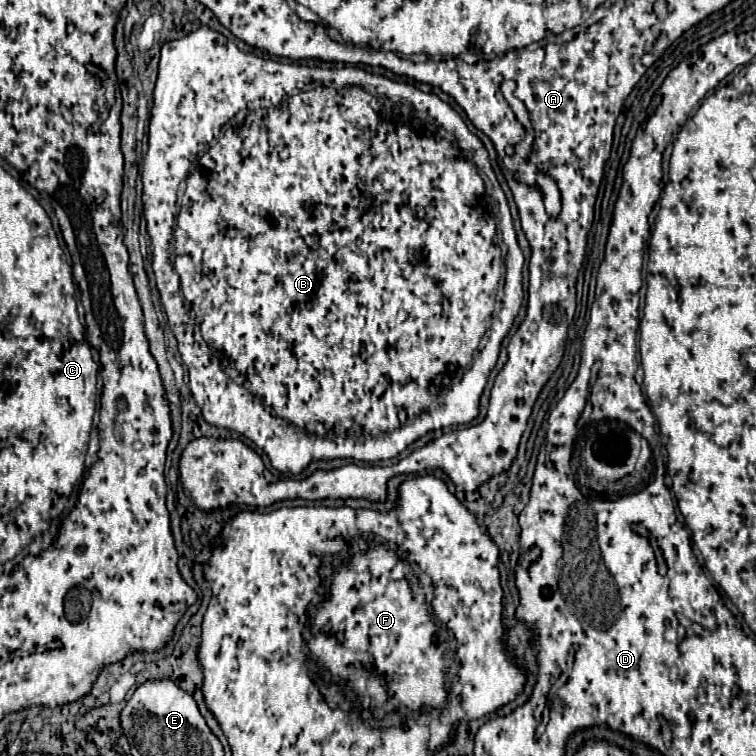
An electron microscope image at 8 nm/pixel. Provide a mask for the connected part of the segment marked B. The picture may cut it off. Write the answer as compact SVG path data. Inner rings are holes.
M201 26L201 28L199 28L199 30L195 30L195 32L191 32L191 34L187 34L187 36L183 36L183 38L179 38L179 40L171 40L171 42L165 42L165 46L163 46L163 48L161 48L161 62L159 62L159 76L157 76L157 84L155 84L155 102L153 102L153 110L151 110L151 122L149 122L149 132L148 132L148 148L147 148L147 156L145 156L145 160L143 160L143 162L142 162L142 165L141 165L141 180L142 180L142 182L143 182L143 191L142 191L142 202L143 202L143 212L145 212L145 220L147 220L147 234L149 234L149 238L150 238L150 243L151 243L151 252L153 252L153 272L155 272L155 280L157 280L157 290L159 290L159 294L161 294L161 304L163 304L163 308L165 308L165 314L167 314L167 320L169 320L169 326L171 326L171 330L173 330L173 334L175 334L175 338L177 338L177 342L179 342L179 352L181 352L181 358L183 358L183 364L185 364L185 368L187 368L187 370L189 370L189 388L191 388L191 394L193 394L193 398L195 398L195 402L197 402L197 406L199 406L199 408L201 408L201 412L203 412L203 418L205 418L205 420L207 420L207 422L209 422L209 424L211 424L211 426L217 426L217 428L227 428L227 430L231 430L231 432L237 432L237 434L243 434L243 436L245 436L245 438L249 438L249 440L253 440L253 442L255 442L255 444L257 444L257 446L259 446L259 448L261 448L261 450L265 450L265 454L267 454L267 456L269 456L269 460L271 460L271 466L273 466L273 468L277 468L277 470L281 470L281 472L289 472L289 474L301 474L301 472L303 472L303 470L305 470L305 468L307 468L307 466L309 466L309 464L311 464L311 462L313 462L313 460L333 460L333 458L355 458L355 460L367 460L367 462L375 462L375 460L387 460L387 458L393 458L393 456L397 456L397 454L401 454L401 452L403 452L403 450L405 450L405 448L407 448L407 446L409 446L409 444L411 444L411 442L415 442L415 440L417 440L417 438L421 438L421 436L425 436L425 434L427 434L427 432L431 432L431 430L437 430L437 429L442 429L442 428L444 428L444 427L449 427L449 426L457 426L457 424L469 424L469 422L471 422L471 420L475 420L475 418L477 418L477 416L479 416L479 398L481 398L481 394L483 394L483 390L485 390L485 386L487 386L487 376L489 376L489 372L491 372L491 370L493 370L493 368L495 368L495 364L497 364L497 358L499 358L499 350L501 350L501 342L503 342L503 338L505 338L505 336L507 336L507 332L509 332L509 328L511 328L511 324L513 324L513 320L515 320L515 314L517 314L517 312L519 312L519 308L521 308L521 302L523 302L523 297L524 297L524 292L523 292L523 278L521 278L521 270L523 270L523 265L524 265L524 261L525 261L525 259L524 259L524 255L523 255L523 252L521 252L521 248L519 248L519 244L518 244L518 241L517 241L517 236L516 236L516 231L515 231L515 229L514 229L514 224L513 224L513 218L512 218L512 216L511 216L511 212L509 212L509 206L507 206L507 198L505 198L505 192L503 192L503 190L501 190L501 186L499 186L499 182L497 182L497 178L495 178L495 172L493 172L493 168L491 168L491 162L489 162L489 154L487 154L487 150L485 150L485 146L483 146L483 142L481 142L481 140L479 140L479 138L475 138L475 134L471 134L471 132L469 132L469 128L467 128L467 124L465 124L465 122L463 122L463 120L461 120L461 116L459 116L459 114L457 114L457 112L455 112L455 110L453 110L453 108L451 108L451 106L449 106L449 104L447 104L447 102L443 102L443 100L439 100L439 98L437 98L437 96L435 96L435 94L431 94L431 92L421 92L421 90L419 90L419 88L415 88L415 86L411 86L411 84L407 84L407 82L393 82L393 80L389 80L389 78L385 78L385 76L375 76L375 74L369 74L369 72L366 72L366 71L365 71L365 70L362 70L362 69L361 69L361 68L359 68L359 67L357 67L357 66L344 66L344 67L342 67L342 68L339 68L339 69L337 69L337 68L335 68L335 69L329 69L329 68L321 68L321 67L317 67L317 66L316 66L316 67L315 67L315 66L313 66L313 67L310 67L310 66L308 66L308 65L301 65L301 64L297 64L297 63L289 63L289 62L277 62L277 60L271 60L271 58L261 58L261 56L255 56L255 54L251 54L251 52L241 52L241 50L239 50L239 48L237 48L237 46L235 46L235 44L233 44L233 42L231 42L231 40L229 40L229 38L225 38L225 36L223 36L223 34L221 34L221 32L215 32L215 30L211 30L211 28L209 28L209 26ZM397 90L401 90L401 96L397 96L397 94L395 94L395 92L397 92ZM469 152L473 152L473 156L475 156L475 162L477 162L477 166L479 166L479 168L483 168L483 172L485 172L485 178L487 178L487 186L489 186L489 194L491 194L491 196L493 196L493 200L495 200L495 208L497 208L497 222L495 222L495 214L493 214L493 206L489 206L489 200L487 200L487 186L485 186L485 182L483 182L483 178L481 178L481 174L479 174L479 170L477 170L477 166L475 166L475 162L473 162L473 158L471 158L471 156L469 156ZM183 180L185 180L185 192L183 192L183 198L181 198L181 204L179 204L179 214L177 214L177 204L175 204L175 200L177 200L177 188L179 188L179 184L181 184L181 182L183 182ZM373 194L381 194L381 196L383 196L383 212L385 212L385 216L387 216L387 214L389 214L389 216L387 216L387 218L385 218L385 216L381 216L381 212L373 212L373 208L369 208L369 204L373 204L373 200L369 200L369 198L375 198L375 196L373 196ZM497 223L498 223L498 227L499 227L499 228L500 228L500 229L501 229L501 232L502 232L502 238L503 238L503 242L504 242L504 244L507 244L507 248L509 248L509 252L507 252L507 255L506 255L506 258L505 258L505 260L503 260L503 252L501 252L501 246L499 246L499 244L497 244L497 226L495 226L495 224L497 224ZM173 234L175 234L175 258L173 258L173 260L171 260L171 242L173 242ZM503 264L505 264L505 266L506 266L506 275L505 275L505 288L504 288L504 294L505 294L505 295L504 295L504 297L503 297L503 299L502 299L502 302L503 302L503 306L501 306L501 312L497 312L497 316L493 316L493 310L495 310L495 302L497 302L497 288L499 288L499 282L501 282L501 274L503 274L503 272L501 272L501 266L503 266ZM195 328L199 328L199 336L201 336L201 338L199 338L199 340L197 340L197 338L195 338ZM265 364L277 364L277 366L275 366L275 370L277 370L277 372L275 372L275 376L271 376L271 372L269 372L269 374L267 374L267 372L261 372L261 368L265 368ZM465 380L469 380L469 396L461 396L461 394L465 394L465 392L467 392L467 390L463 390L463 386L461 386L461 384L465 384Z

